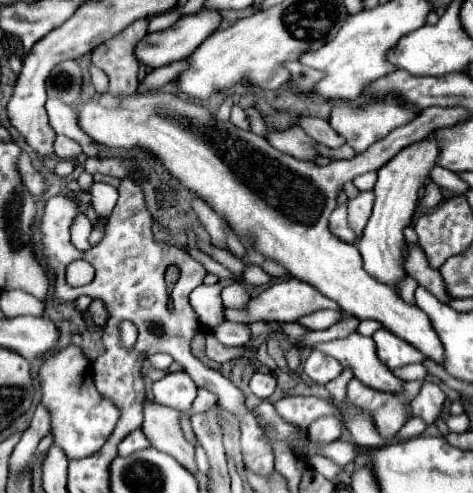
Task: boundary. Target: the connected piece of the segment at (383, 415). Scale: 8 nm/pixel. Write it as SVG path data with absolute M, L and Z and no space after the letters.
M358 379L348 383L348 401L356 407L368 409L376 419L376 427L384 437L394 437L408 421L408 403L418 395L422 381L402 381L402 393L384 393L366 387Z

